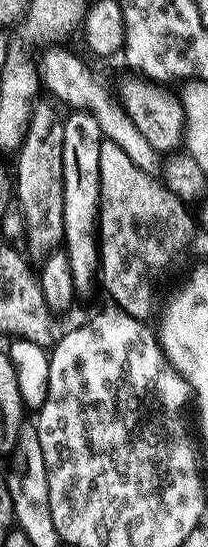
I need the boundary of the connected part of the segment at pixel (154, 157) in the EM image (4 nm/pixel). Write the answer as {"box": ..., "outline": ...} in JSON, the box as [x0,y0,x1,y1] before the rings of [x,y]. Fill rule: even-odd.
{"box":[39,45,162,174],"outline":[[[56,45],[48,46],[42,53],[43,59],[40,58],[39,69],[42,76],[42,84],[48,91],[55,97],[57,97],[61,102],[65,103],[67,108],[73,110],[74,112],[88,112],[96,119],[97,124],[99,124],[99,129],[102,136],[113,143],[119,145],[123,148],[123,151],[130,156],[131,161],[135,163],[140,170],[147,171],[151,174],[158,174],[161,170],[162,158],[156,149],[151,147],[147,142],[147,139],[140,134],[139,129],[135,127],[135,123],[132,123],[131,117],[127,115],[125,109],[122,107],[120,100],[113,94],[109,93],[108,89],[95,77],[94,73],[91,71],[90,67],[75,54],[71,53],[69,50],[65,49],[66,46]]]}

